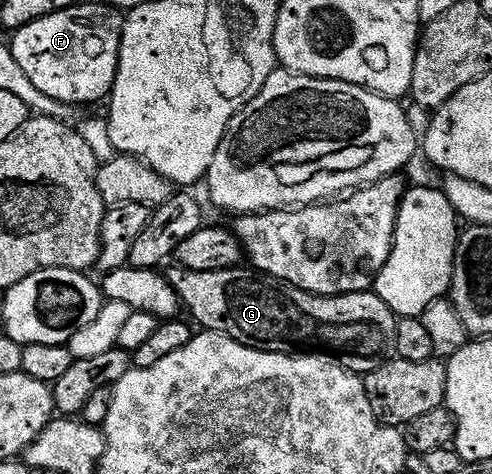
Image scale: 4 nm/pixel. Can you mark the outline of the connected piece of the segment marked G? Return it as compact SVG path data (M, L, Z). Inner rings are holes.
M172 263L167 266L166 276L186 313L188 309L189 315L187 316L201 330L221 333L251 349L265 349L271 353L307 351L327 355L339 361L342 368L357 375L366 374L374 367L381 365L383 361L392 360L395 354L394 327L398 317L374 291L318 295L310 291L302 291L293 285L287 285L285 281L266 279L264 274L257 273L251 267L233 267L218 271L190 271L183 269L181 265Z

